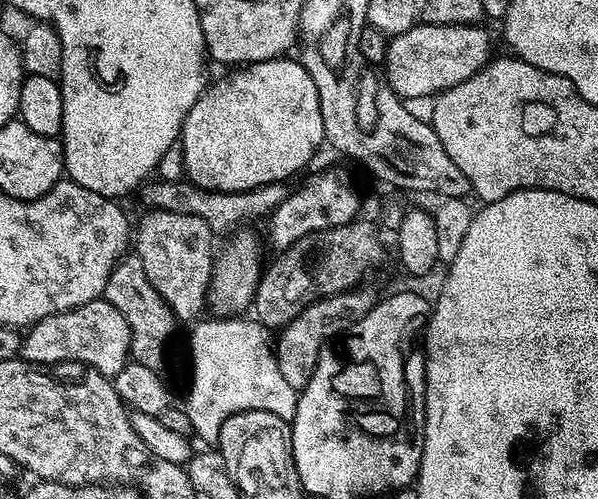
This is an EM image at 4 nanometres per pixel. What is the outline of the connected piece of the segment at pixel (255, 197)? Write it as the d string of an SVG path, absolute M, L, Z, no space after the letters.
M155 179L155 184L147 190L146 196L150 199L149 207L151 209L159 208L160 210L172 210L180 214L196 214L196 218L204 218L208 226L215 234L222 232L233 233L244 220L252 216L269 217L274 209L284 202L288 195L288 188L285 183L265 184L259 188L253 188L247 192L213 192L198 188L189 180L164 180Z

